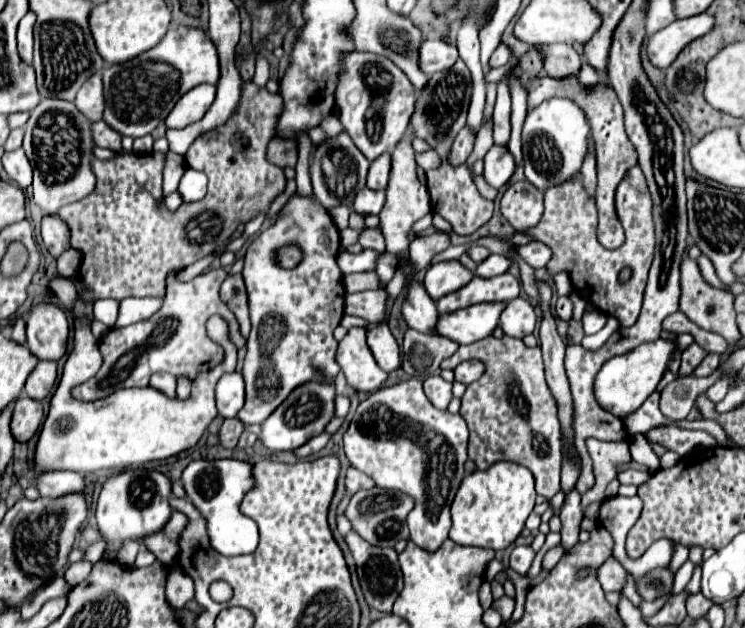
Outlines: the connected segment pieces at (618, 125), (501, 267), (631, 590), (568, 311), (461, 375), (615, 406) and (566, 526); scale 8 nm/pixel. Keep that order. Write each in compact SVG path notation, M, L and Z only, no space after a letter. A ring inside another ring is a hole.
M540 74L536 76L536 80L532 80L532 84L528 86L528 112L532 108L536 108L540 102L548 100L548 98L570 98L572 102L576 102L584 114L586 120L590 124L590 134L592 134L592 142L594 142L594 150L596 150L596 168L598 168L598 190L596 190L596 208L598 208L598 240L602 246L620 246L624 244L624 228L616 216L616 206L614 206L614 194L616 188L620 184L620 180L624 178L624 174L638 164L638 156L634 146L630 144L626 132L624 132L624 116L622 116L622 106L616 98L616 94L612 92L610 86L606 84L596 84L596 86L582 86L578 82L576 76L568 76L566 80L556 80L552 76Z
M490 254L482 264L478 264L476 268L476 276L480 278L492 278L492 276L500 276L504 272L508 272L510 268L510 260L506 256L498 256L498 254Z
M627 573L626 586L624 587L623 594L639 608L643 598L637 593L635 589L635 579L629 573Z
M560 296L556 302L556 314L562 320L570 320L572 318L572 302L568 296Z
M468 360L468 362L462 362L456 370L456 380L462 382L462 384L472 384L476 382L482 374L484 374L484 364L480 360Z
M678 334L674 340L658 338L656 342L640 344L638 348L634 348L628 354L610 358L604 364L604 368L598 372L596 382L594 382L594 394L596 394L598 404L618 418L624 418L626 414L634 412L656 390L656 386L662 380L664 372L668 370L674 354L678 354L678 352L682 354L684 348L688 348L692 342L694 342L694 338L690 334Z
M572 488L566 494L562 512L560 512L560 520L562 520L562 546L566 550L570 550L570 546L574 546L578 542L578 532L580 532L580 522L582 522L582 508L580 508L580 492L576 492L576 488Z

